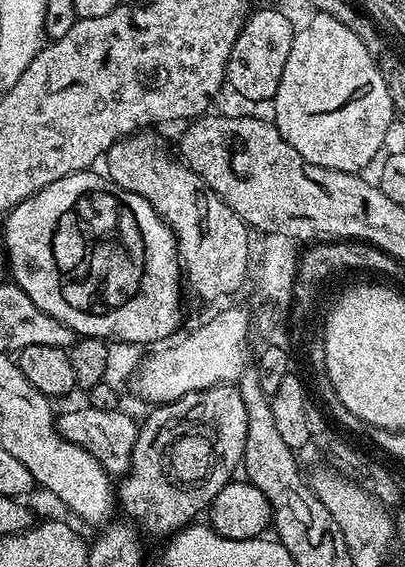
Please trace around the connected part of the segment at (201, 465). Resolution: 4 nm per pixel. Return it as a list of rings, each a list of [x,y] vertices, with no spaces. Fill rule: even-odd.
[[[235,385],[194,391],[172,403],[152,406],[148,411],[151,412],[147,420],[138,424],[131,467],[117,483],[117,507],[145,530],[170,537],[176,531],[194,524],[198,520],[195,518],[210,508],[224,485],[236,478],[235,470],[240,470],[245,453],[245,429],[249,429],[249,417],[245,417],[245,401]]]

